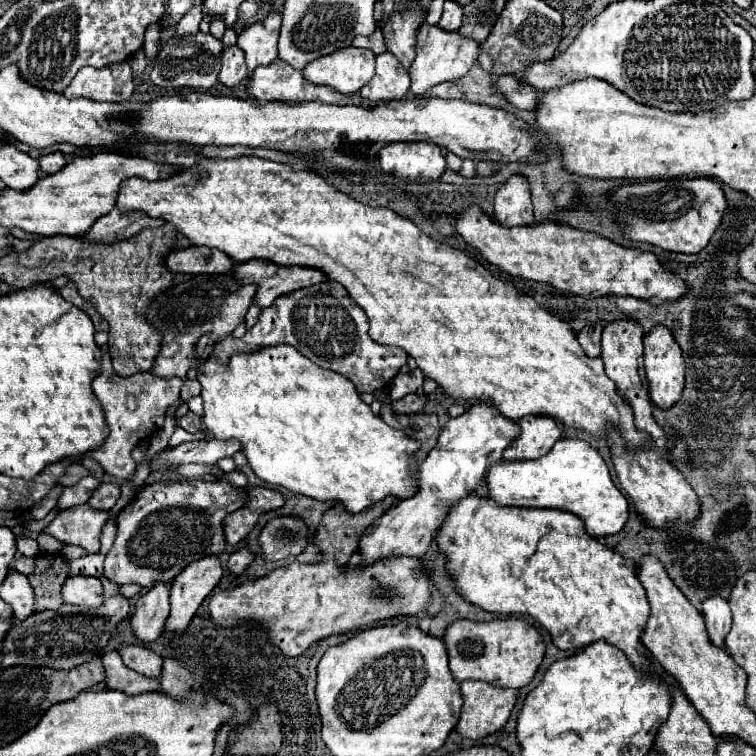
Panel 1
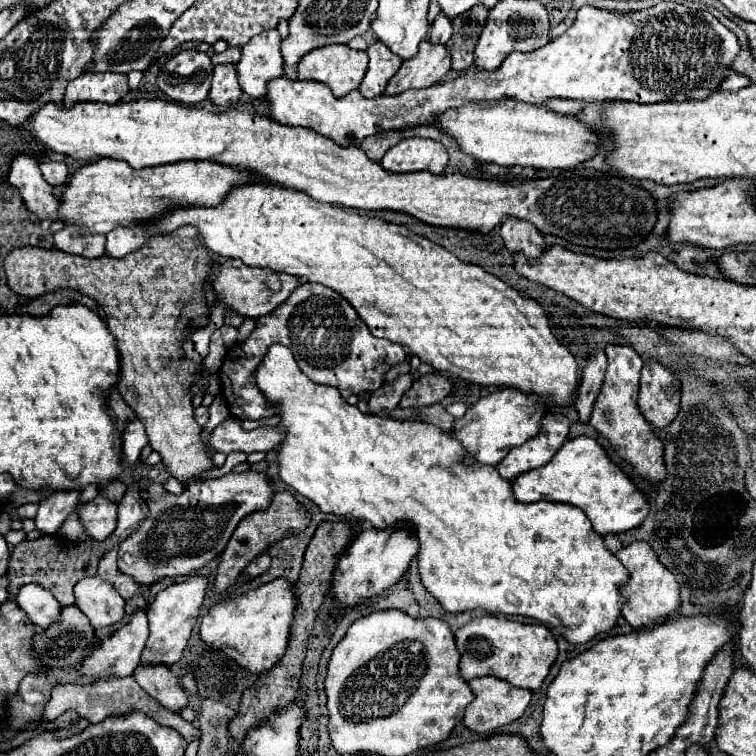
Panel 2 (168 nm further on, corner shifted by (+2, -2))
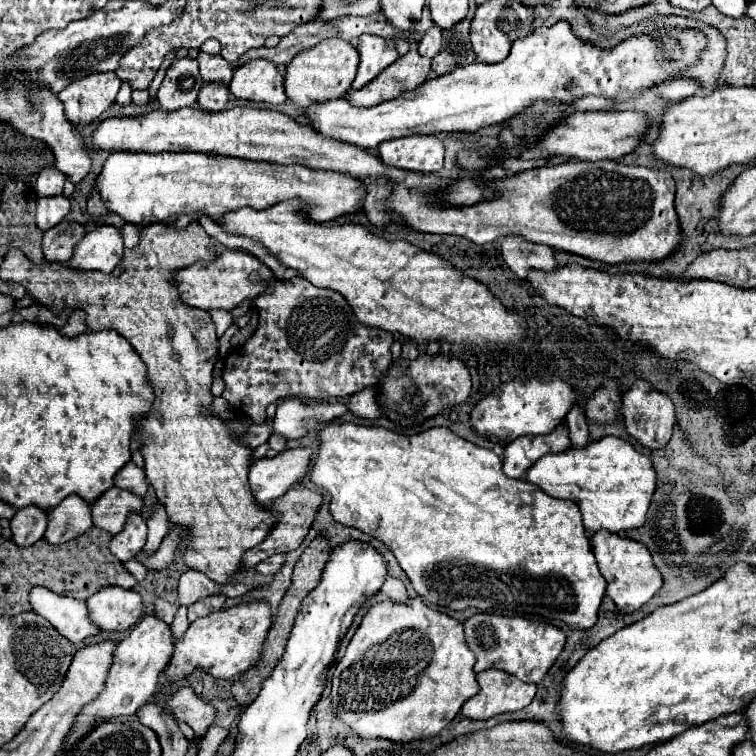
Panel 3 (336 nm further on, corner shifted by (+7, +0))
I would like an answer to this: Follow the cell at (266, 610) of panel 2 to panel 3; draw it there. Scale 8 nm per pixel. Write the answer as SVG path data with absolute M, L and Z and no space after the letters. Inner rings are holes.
M252 601L210 613L208 617L190 623L182 641L174 645L172 661L166 669L172 681L188 677L196 667L222 679L230 679L252 669L260 661L260 651L264 651L264 639L272 627L272 609L266 601Z

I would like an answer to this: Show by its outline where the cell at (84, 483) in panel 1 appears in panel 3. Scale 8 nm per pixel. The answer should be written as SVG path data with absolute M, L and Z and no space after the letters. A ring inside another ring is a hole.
M24 507L18 509L14 519L10 521L14 543L32 545L42 539L48 525L48 511L40 511L40 507Z

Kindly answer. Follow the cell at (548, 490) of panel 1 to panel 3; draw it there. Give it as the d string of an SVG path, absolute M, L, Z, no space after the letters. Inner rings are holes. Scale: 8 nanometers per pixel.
M618 437L590 441L582 449L570 447L568 451L548 453L526 471L524 479L550 497L574 501L582 509L584 527L590 533L600 529L620 533L642 527L656 489L656 473L650 459Z

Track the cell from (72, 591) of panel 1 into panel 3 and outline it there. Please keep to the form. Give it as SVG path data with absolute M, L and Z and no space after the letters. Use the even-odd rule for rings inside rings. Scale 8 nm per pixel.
M100 587L86 599L88 617L106 631L124 631L132 627L144 613L142 597L132 589Z

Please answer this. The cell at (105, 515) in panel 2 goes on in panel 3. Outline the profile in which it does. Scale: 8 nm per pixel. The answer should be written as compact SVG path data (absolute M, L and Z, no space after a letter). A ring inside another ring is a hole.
M112 487L106 493L102 493L96 501L92 501L90 509L92 509L94 527L116 535L122 531L128 513L142 509L142 497Z

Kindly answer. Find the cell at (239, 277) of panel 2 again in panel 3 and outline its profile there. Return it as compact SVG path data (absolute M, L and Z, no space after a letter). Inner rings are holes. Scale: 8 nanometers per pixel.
M224 251L208 265L190 265L176 273L180 299L204 311L232 311L244 301L254 301L268 287L268 267L244 251Z

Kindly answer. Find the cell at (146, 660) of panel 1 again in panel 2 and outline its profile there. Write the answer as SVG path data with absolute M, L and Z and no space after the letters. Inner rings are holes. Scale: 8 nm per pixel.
M139 665L133 677L151 697L155 697L169 711L179 713L181 709L187 707L189 697L183 691L179 679L169 671L169 667Z

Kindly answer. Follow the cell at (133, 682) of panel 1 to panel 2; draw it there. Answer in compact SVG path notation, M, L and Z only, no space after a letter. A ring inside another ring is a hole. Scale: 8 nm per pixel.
M113 677L113 679L105 679L105 681L95 681L91 685L59 685L59 687L53 689L53 695L51 695L49 703L45 705L45 711L41 713L39 721L55 721L65 711L73 711L73 713L81 715L83 719L87 719L91 723L101 723L107 717L117 717L117 715L141 711L147 717L151 717L153 721L157 721L159 725L165 725L165 727L171 727L171 729L179 731L187 745L193 739L201 737L201 731L195 725L191 725L185 719L181 719L179 713L169 713L169 709L161 707L161 703L157 699L149 697L149 693L145 693L137 685L137 681L133 677Z

